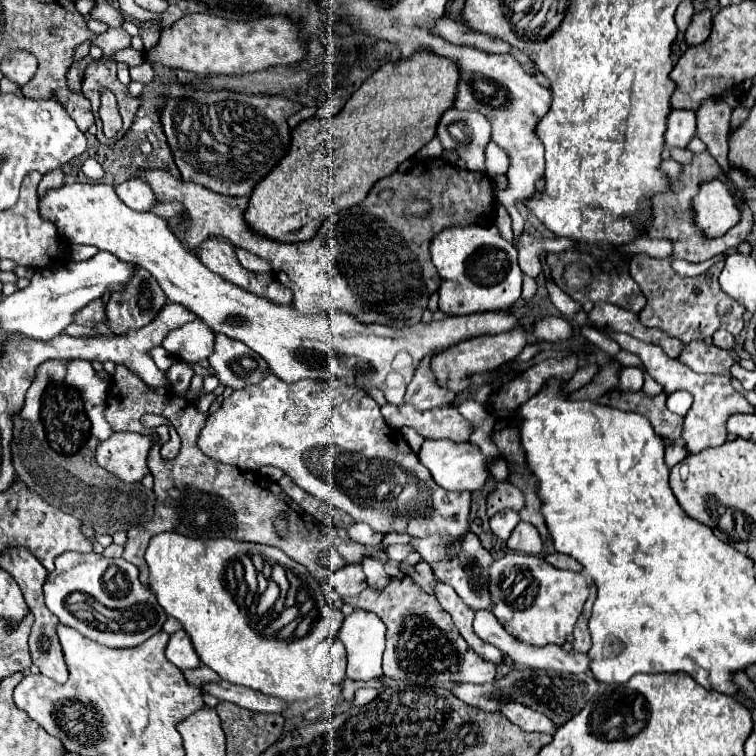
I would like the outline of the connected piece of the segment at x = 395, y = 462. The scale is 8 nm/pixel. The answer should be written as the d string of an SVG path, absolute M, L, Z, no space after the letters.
M268 371L262 383L246 391L234 391L222 401L216 413L208 415L206 427L198 437L198 447L210 459L242 471L258 471L264 465L278 467L306 493L346 511L354 521L364 521L380 533L414 531L418 537L446 535L450 537L450 551L458 551L458 537L470 531L470 493L438 487L400 431L384 421L378 403L364 389L310 379L284 383Z

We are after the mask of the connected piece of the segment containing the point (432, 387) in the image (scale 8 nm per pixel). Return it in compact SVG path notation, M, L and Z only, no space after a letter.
M430 355L424 357L422 363L418 365L418 371L404 395L404 403L414 405L418 411L426 411L438 405L448 405L456 399L456 393L438 387L434 375L428 369L428 363L430 363Z

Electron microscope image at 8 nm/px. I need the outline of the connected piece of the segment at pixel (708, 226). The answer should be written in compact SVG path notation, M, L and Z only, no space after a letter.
M710 181L700 187L698 195L694 197L694 211L696 225L706 237L724 235L740 221L736 201L728 187L720 185L720 181Z

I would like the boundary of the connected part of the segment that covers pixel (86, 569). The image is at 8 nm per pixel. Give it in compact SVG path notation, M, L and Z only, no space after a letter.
M62 553L56 561L56 569L48 573L44 583L44 599L48 609L68 627L74 627L82 635L106 645L106 647L138 647L154 633L162 631L166 613L156 603L154 595L138 581L138 569L126 559L108 559L98 553Z

